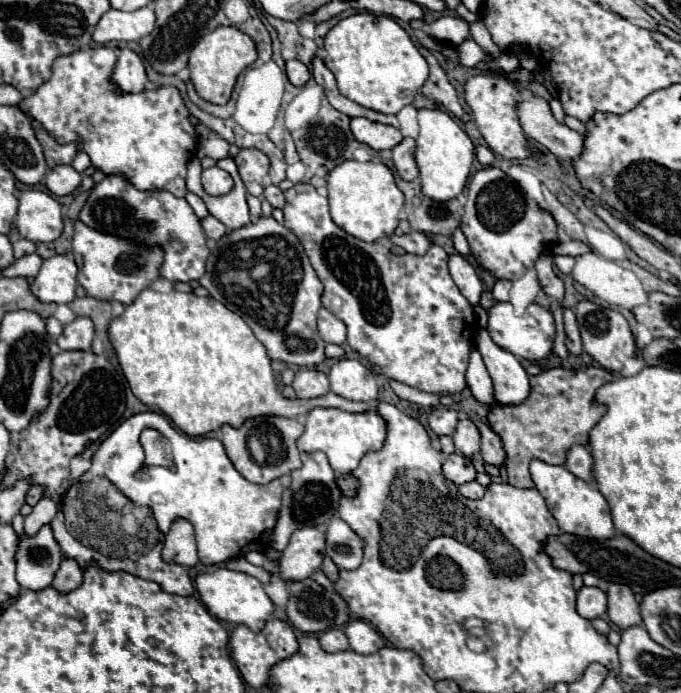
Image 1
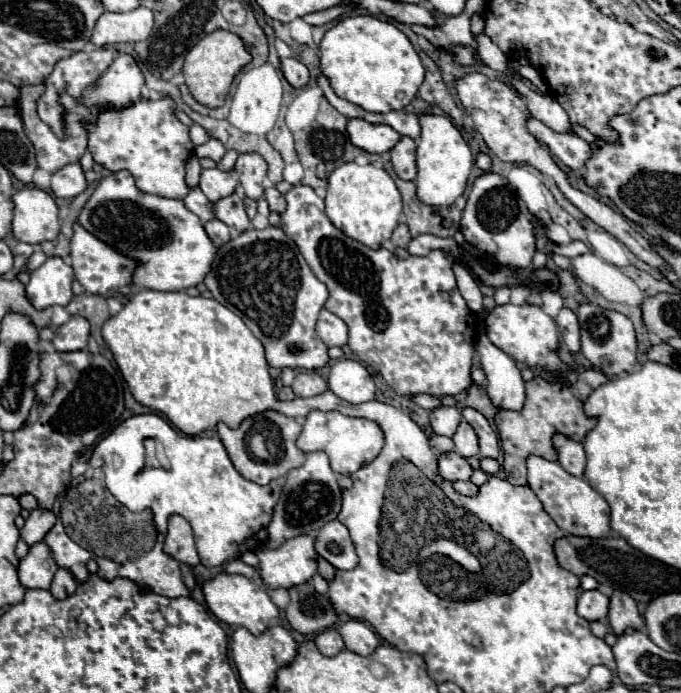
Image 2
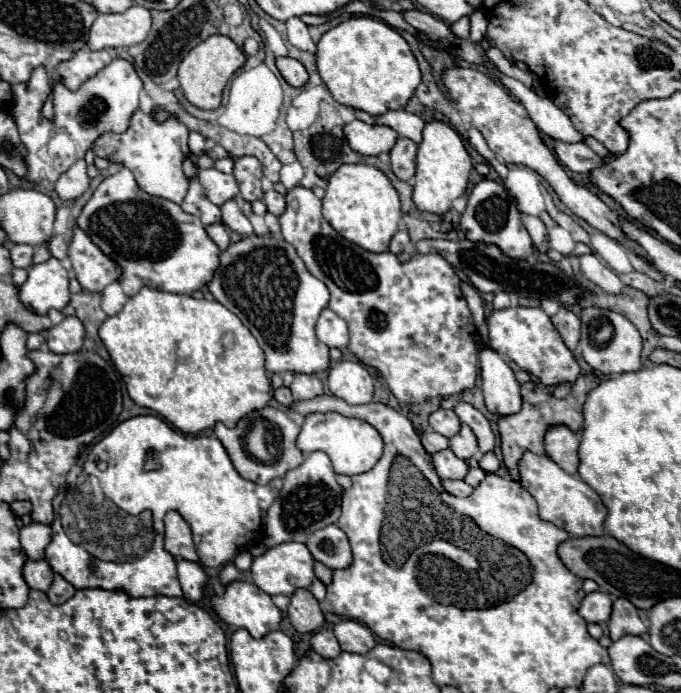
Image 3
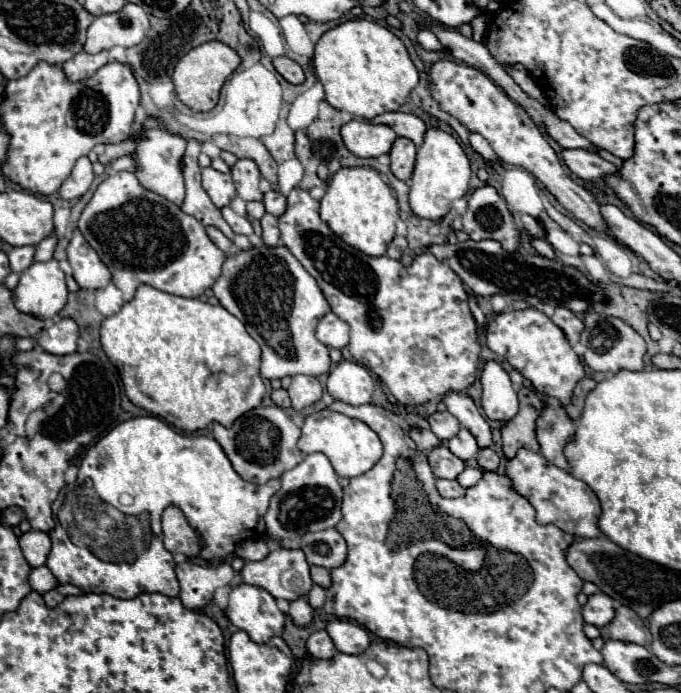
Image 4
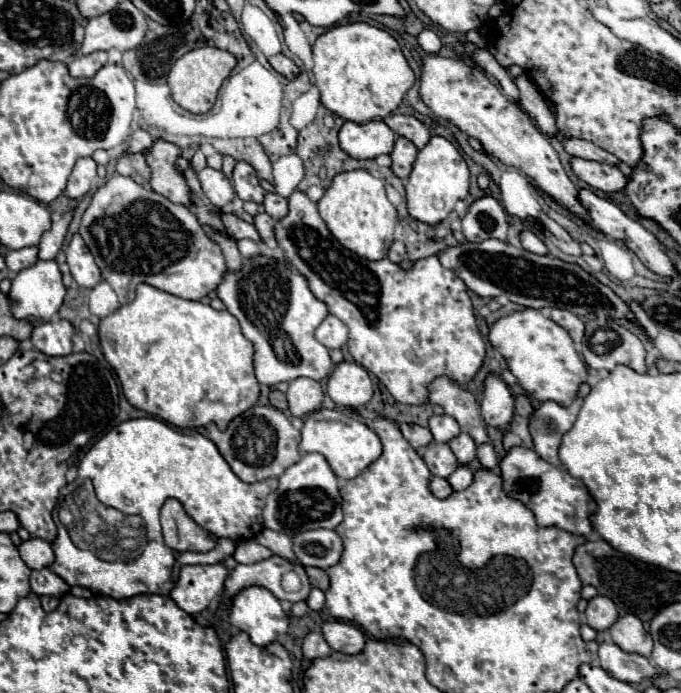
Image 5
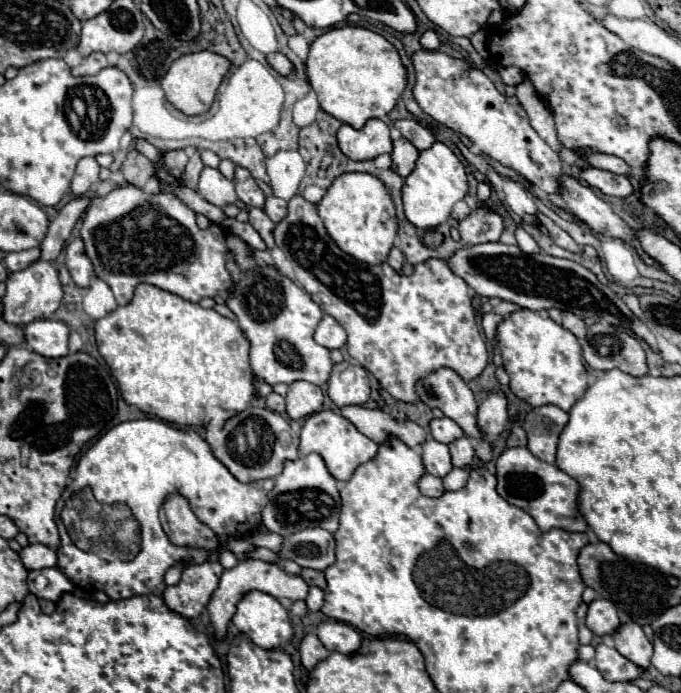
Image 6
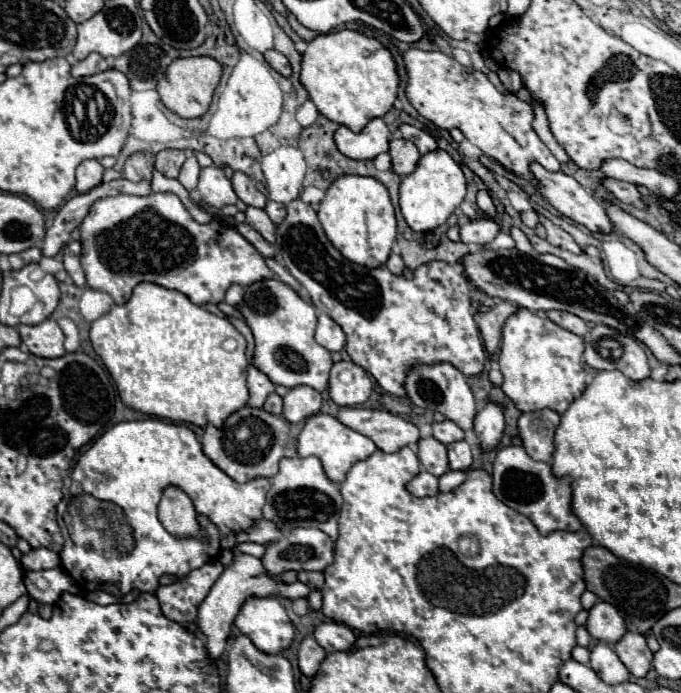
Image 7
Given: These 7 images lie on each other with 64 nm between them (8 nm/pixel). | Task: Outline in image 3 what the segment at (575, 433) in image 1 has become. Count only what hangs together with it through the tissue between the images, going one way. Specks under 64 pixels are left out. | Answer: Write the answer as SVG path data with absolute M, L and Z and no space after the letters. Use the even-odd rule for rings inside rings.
M582 374L578 376L574 388L566 398L554 398L552 392L538 384L538 382L526 382L522 384L522 410L518 414L510 416L500 416L498 420L498 430L502 438L502 454L504 454L504 464L512 476L512 480L518 480L518 460L522 460L524 452L534 452L540 456L546 456L542 436L546 434L546 428L550 424L566 424L574 434L580 434L584 430L584 418L582 418L582 404L592 388L596 388L602 380L596 374Z

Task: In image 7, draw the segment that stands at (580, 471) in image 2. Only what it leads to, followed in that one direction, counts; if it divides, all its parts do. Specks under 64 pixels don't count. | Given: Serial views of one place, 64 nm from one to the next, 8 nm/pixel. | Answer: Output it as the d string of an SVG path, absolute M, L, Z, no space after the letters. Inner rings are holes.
M544 408L526 412L518 418L518 434L524 440L524 450L530 458L550 462L554 454L554 432L560 424L560 414Z

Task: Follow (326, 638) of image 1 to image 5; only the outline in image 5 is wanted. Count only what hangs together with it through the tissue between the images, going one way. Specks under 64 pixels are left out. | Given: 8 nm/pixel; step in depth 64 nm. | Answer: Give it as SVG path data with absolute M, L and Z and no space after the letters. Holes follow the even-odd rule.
M310 632L306 638L304 638L304 644L302 644L302 652L308 660L316 660L316 658L326 658L332 654L332 648L326 644L322 632Z

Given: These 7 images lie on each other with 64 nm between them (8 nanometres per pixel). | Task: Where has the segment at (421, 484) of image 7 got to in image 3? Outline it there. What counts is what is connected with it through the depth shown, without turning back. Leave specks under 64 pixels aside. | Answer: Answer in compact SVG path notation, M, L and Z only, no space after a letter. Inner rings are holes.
M442 480L442 484L454 496L470 496L474 492L474 488L464 480Z

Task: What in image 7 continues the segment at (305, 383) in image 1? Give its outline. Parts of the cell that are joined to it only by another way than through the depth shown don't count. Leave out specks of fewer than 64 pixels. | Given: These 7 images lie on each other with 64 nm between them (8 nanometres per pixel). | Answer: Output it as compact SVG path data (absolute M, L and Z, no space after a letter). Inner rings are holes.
M296 386L290 388L288 394L284 396L284 412L282 416L292 422L298 424L302 420L306 420L308 416L314 416L320 412L322 406L322 394L310 386Z

